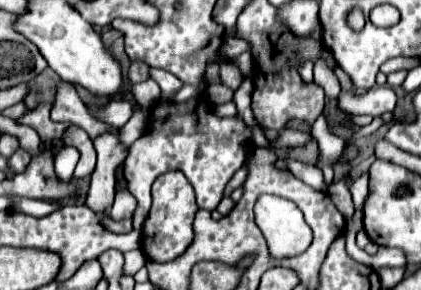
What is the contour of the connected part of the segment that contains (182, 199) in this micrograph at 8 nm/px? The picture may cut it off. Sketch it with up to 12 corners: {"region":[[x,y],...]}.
{"region":[[181,172],[161,174],[141,250],[169,262],[193,242],[195,190]]}

